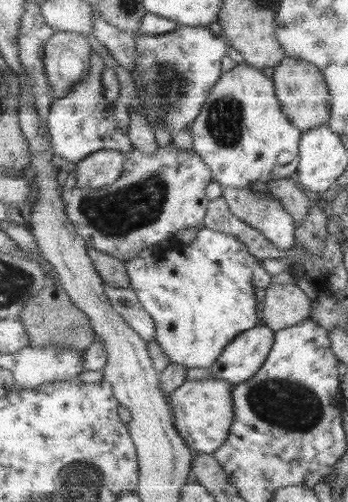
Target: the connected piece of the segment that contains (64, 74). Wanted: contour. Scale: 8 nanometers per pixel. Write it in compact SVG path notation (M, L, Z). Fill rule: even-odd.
M56 31L45 46L45 73L53 103L67 97L89 78L93 48L89 38L75 31Z

